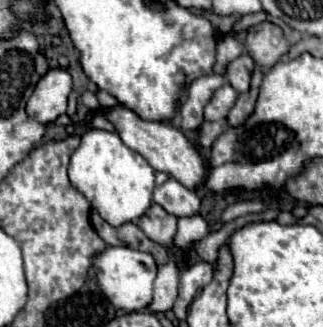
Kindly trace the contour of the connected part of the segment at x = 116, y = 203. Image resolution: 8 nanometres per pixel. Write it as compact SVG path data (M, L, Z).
M89 130L81 136L79 148L71 156L69 180L75 188L81 188L91 206L101 214L111 226L121 226L125 222L137 222L139 216L153 204L151 194L155 188L153 168L149 162L129 146L125 146L115 132Z

